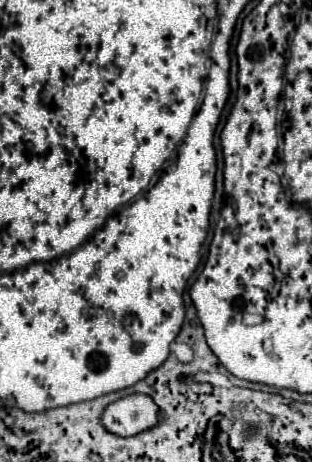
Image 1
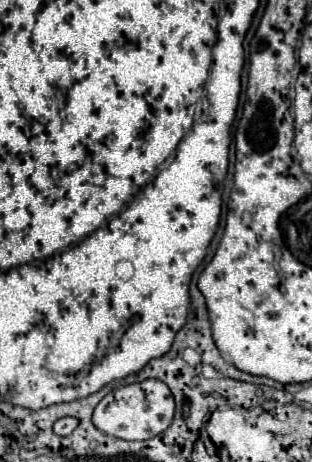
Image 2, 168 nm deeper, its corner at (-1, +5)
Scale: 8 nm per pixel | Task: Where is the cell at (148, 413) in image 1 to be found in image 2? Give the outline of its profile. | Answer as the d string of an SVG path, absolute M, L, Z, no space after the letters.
M147 378L143 382L135 382L135 384L111 390L95 406L91 422L101 432L121 440L149 440L161 434L165 428L169 428L169 424L173 422L173 414L175 414L175 400L169 386L161 380Z

